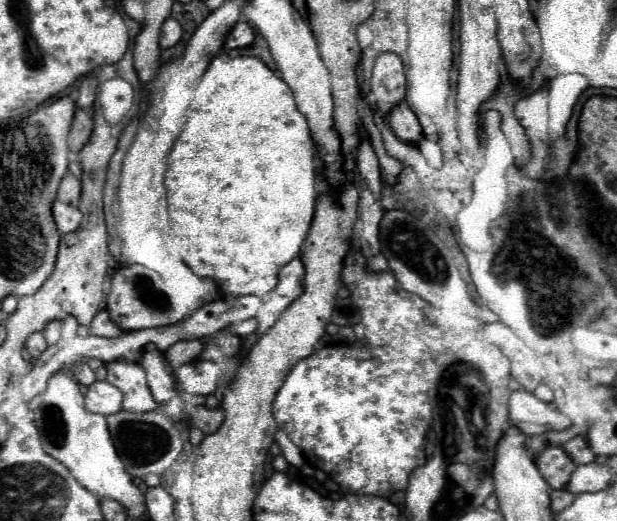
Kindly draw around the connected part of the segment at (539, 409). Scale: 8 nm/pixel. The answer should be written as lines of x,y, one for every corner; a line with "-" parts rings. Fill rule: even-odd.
515,391
509,397
509,421
523,435
541,435
547,431
563,431
571,421
561,415
555,407
539,401
529,391

